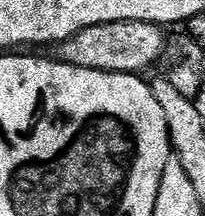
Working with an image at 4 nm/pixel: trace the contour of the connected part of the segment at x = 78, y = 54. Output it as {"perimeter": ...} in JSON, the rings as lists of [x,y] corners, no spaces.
{"perimeter":[[[114,21],[106,25],[94,25],[90,29],[82,29],[73,39],[59,44],[59,62],[72,63],[82,69],[95,71],[109,71],[134,75],[144,73],[147,67],[152,67],[161,62],[166,46],[166,35],[155,23],[142,21]]]}

